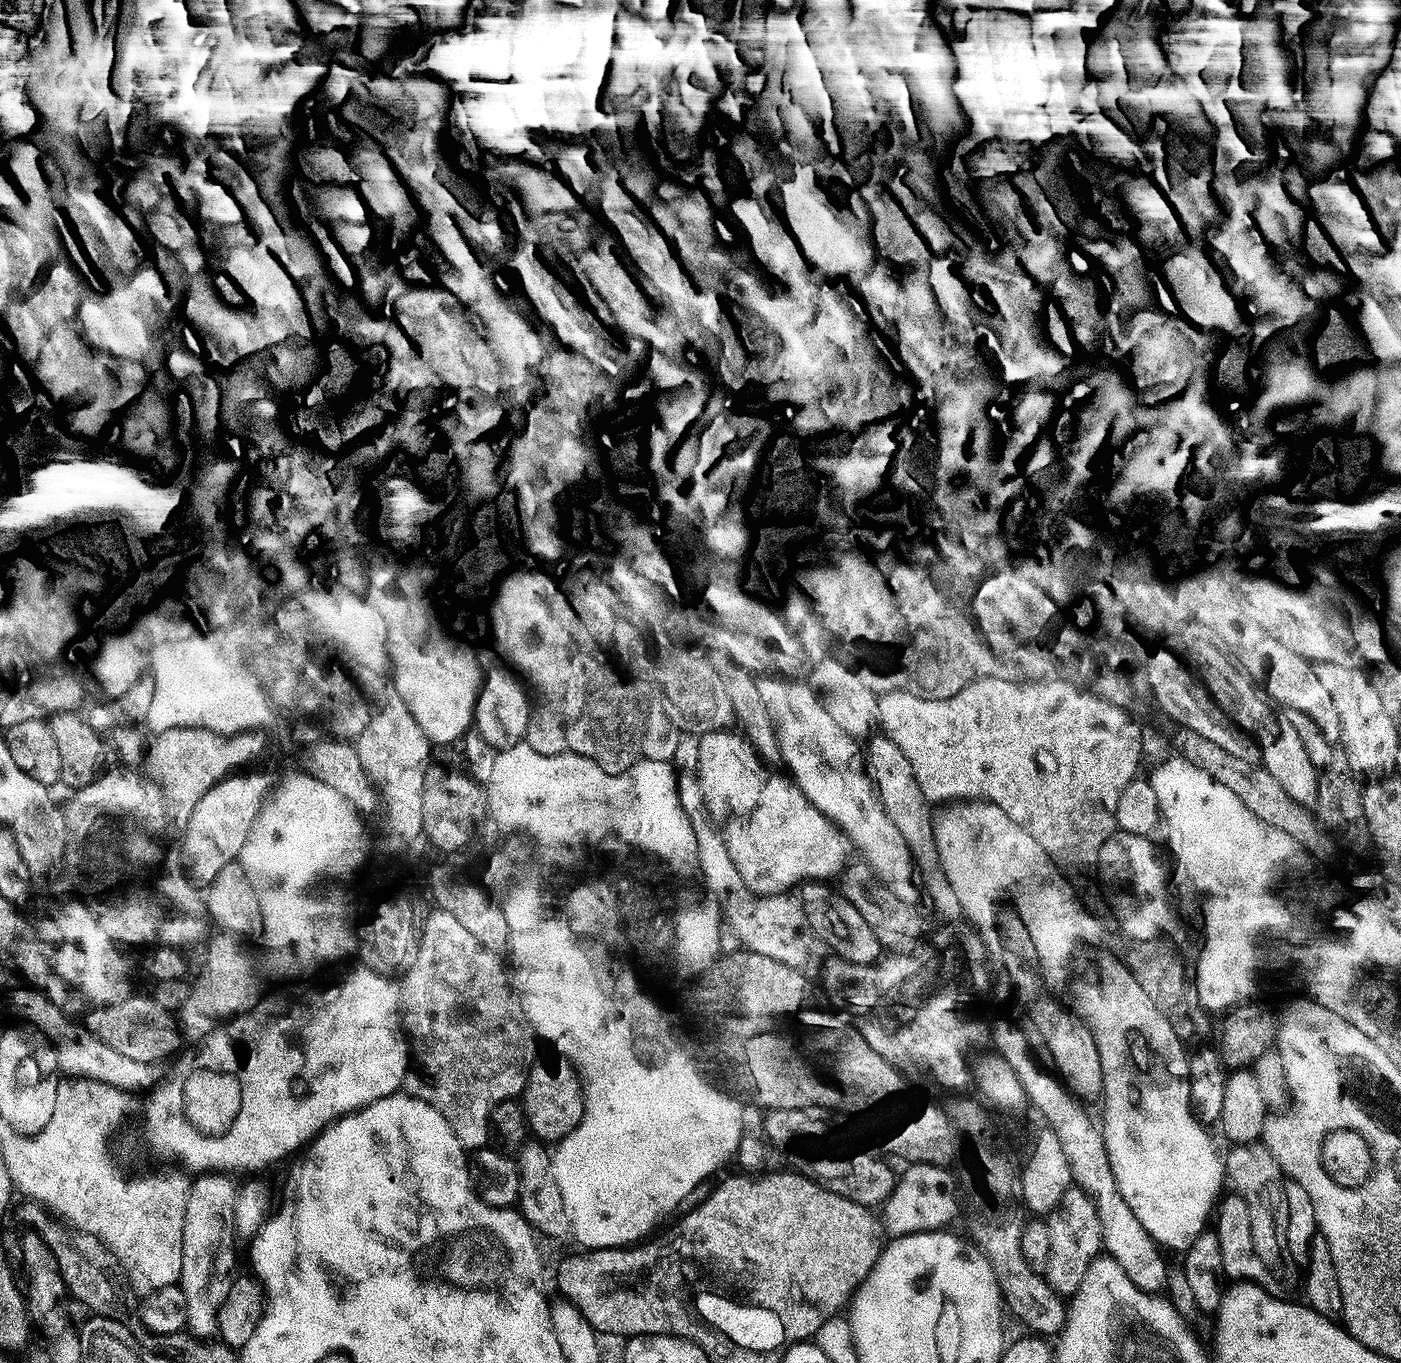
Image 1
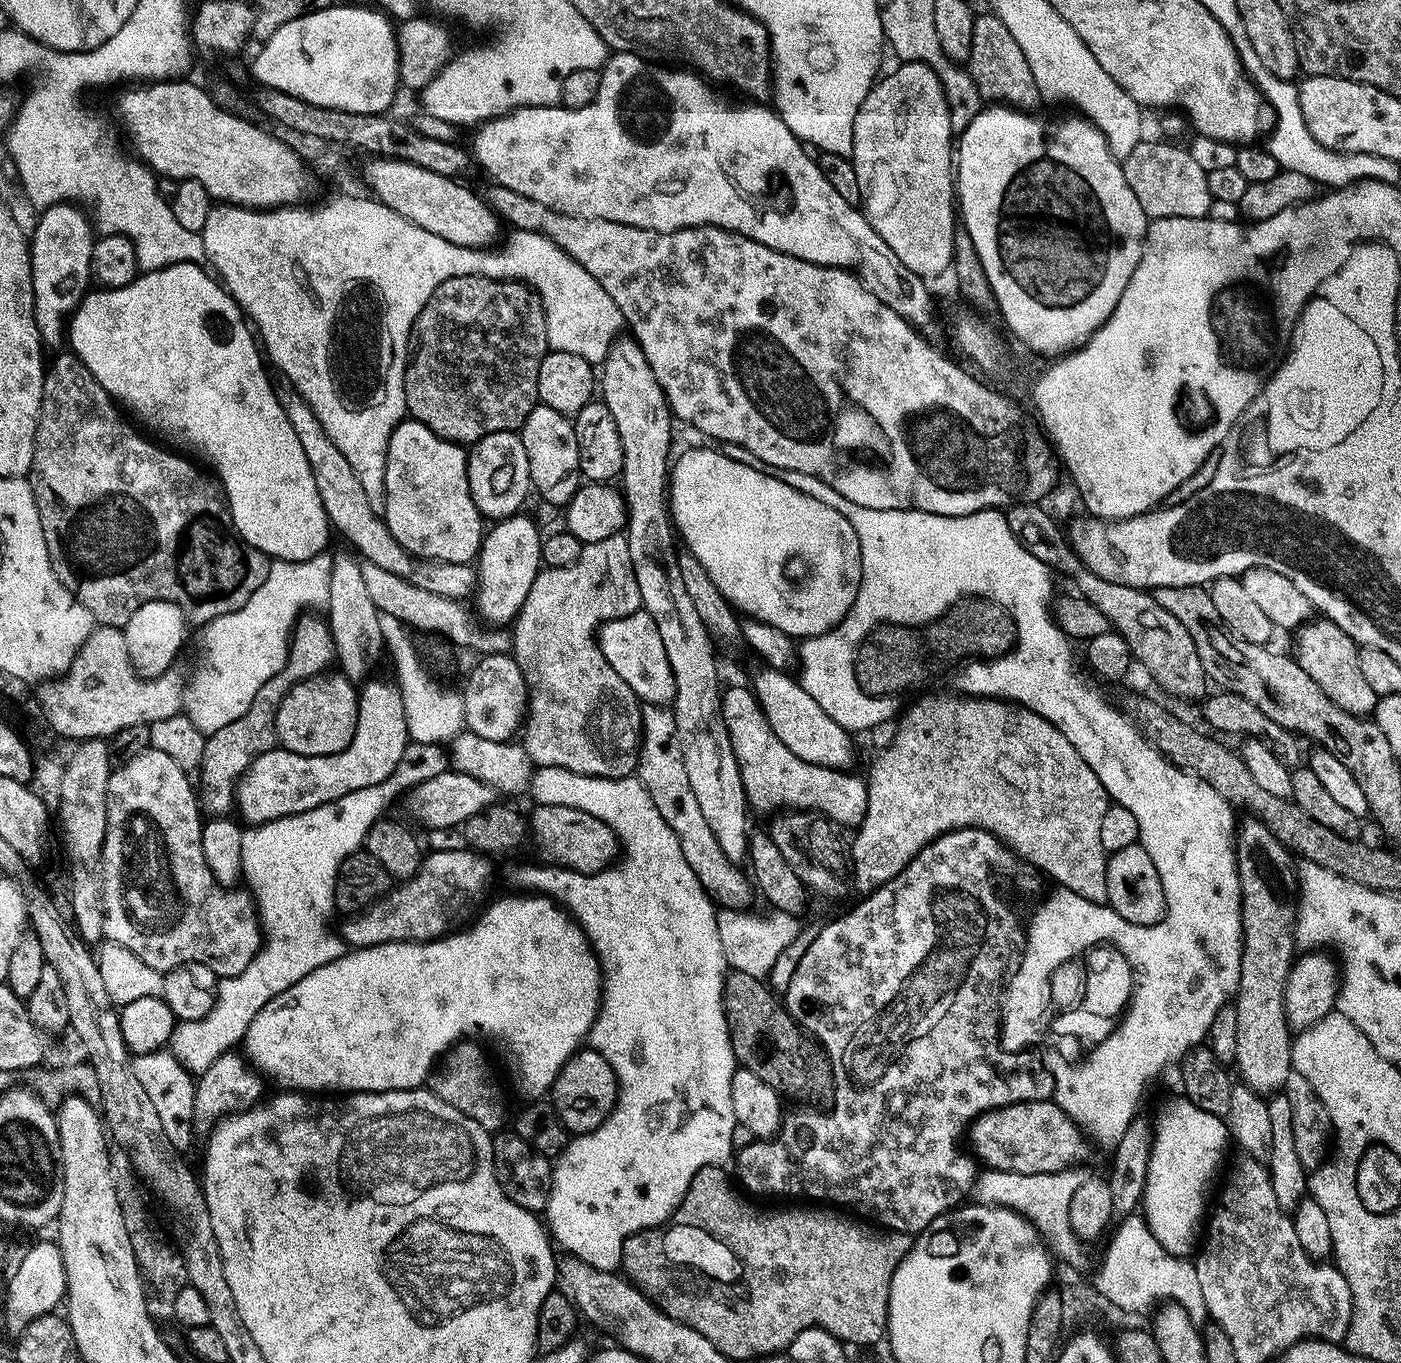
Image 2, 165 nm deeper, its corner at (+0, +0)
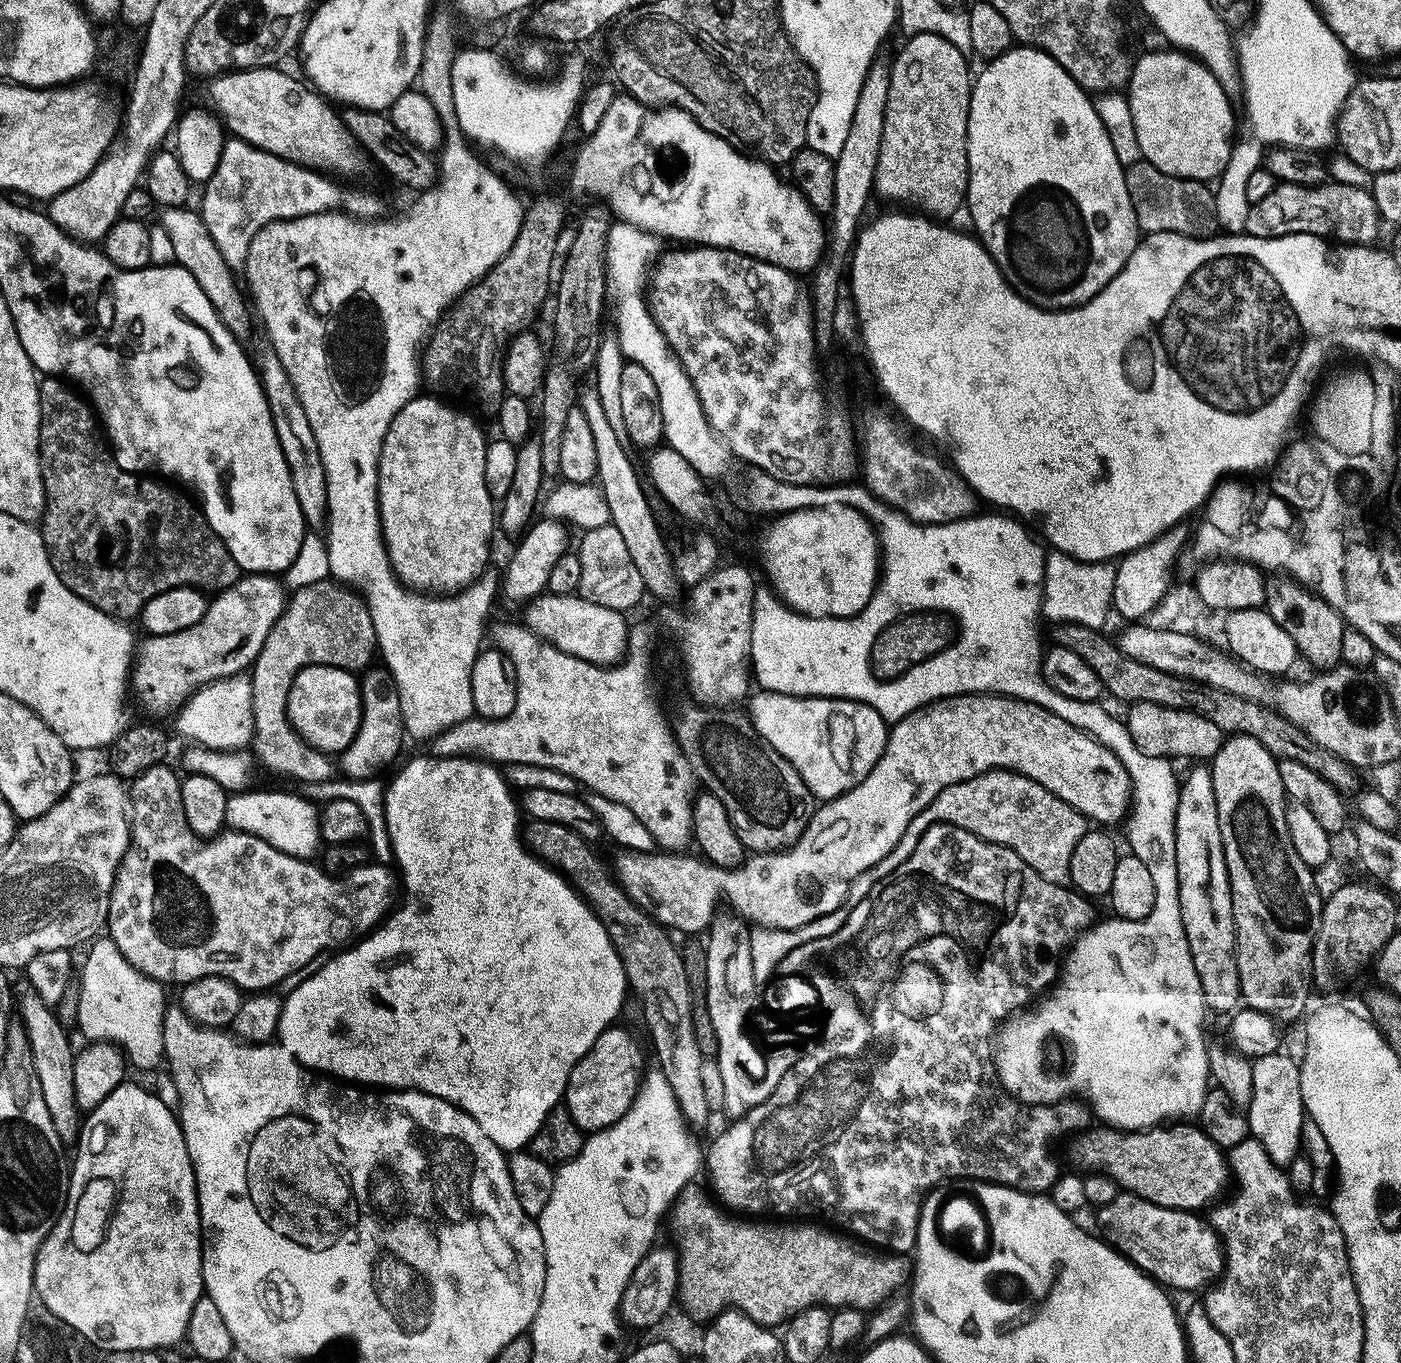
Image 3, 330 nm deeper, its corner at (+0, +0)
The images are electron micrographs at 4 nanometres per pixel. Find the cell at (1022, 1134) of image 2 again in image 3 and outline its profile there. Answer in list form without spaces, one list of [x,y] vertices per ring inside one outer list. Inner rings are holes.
[[[1176,1122],[1146,1132],[1096,1127],[1071,1141],[1072,1160],[1085,1168],[1085,1173],[1109,1176],[1125,1193],[1154,1202],[1154,1206],[1200,1214],[1203,1208],[1211,1209],[1225,1195],[1224,1187],[1227,1184],[1229,1187],[1230,1169],[1225,1149],[1210,1142],[1195,1123]]]

